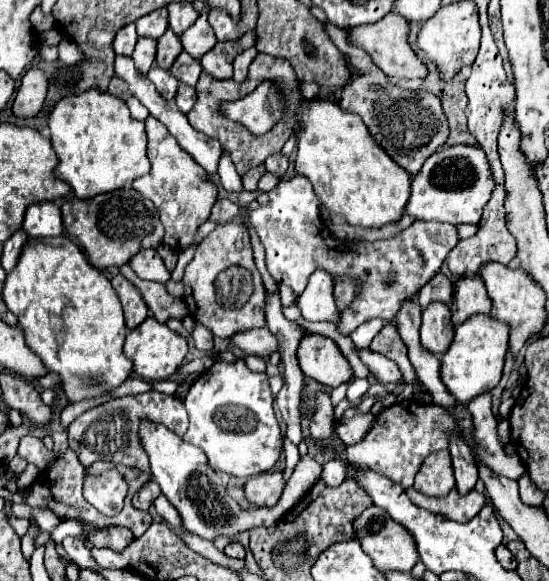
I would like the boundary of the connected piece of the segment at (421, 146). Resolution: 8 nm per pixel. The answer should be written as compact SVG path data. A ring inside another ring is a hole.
M327 24L325 30L327 30L329 38L333 40L333 44L341 50L341 54L345 54L349 58L349 64L359 72L359 76L355 76L353 82L349 82L349 86L343 88L339 106L345 112L353 112L353 114L361 116L361 120L365 122L371 138L377 140L377 144L401 168L405 168L411 176L415 176L417 170L421 170L423 162L433 152L441 150L443 144L447 142L449 124L447 124L447 118L443 114L441 100L431 92L409 90L409 88L393 84L375 66L375 62L371 60L371 56L363 48L359 48L355 44L349 44L349 30L341 30L333 24Z

